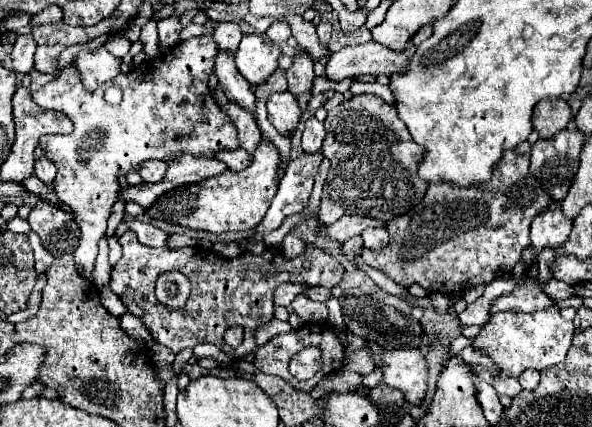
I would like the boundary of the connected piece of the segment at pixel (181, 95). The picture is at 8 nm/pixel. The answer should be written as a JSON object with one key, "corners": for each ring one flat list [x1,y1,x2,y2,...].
{"corners":[[197,36,179,42,173,52,161,54,153,60,139,64,139,72,133,70,128,74,119,74,113,83,115,85,100,85,95,92,87,92,81,74,77,72,75,60,71,60,65,68,59,70,57,78,51,80,47,86,33,92,33,100,42,108,52,109,67,114,75,128,69,136,55,136,47,134,39,140,39,148,43,154,57,166,57,174,53,182,53,189,61,202,65,202,75,216,79,226,81,238,75,252,77,270,91,276,97,258,97,242,105,236,107,218,111,214,111,206,117,202,117,190,121,190,117,176,127,174,129,170,139,170,141,162,149,158,169,160,181,152,191,152,197,156,213,156,215,150,235,150,237,146,237,130,225,114,221,114,211,90,207,88,209,74,213,72,213,54,217,54,217,42,211,36]]}

